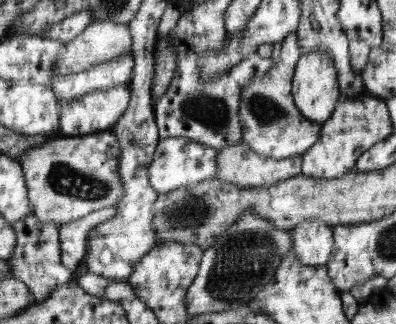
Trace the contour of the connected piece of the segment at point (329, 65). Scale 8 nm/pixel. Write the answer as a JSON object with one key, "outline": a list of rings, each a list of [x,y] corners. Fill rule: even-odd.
{"outline":[[[314,52],[301,56],[297,63],[296,75],[293,77],[292,94],[301,116],[306,120],[322,125],[333,116],[342,97],[336,64],[329,53]]]}

